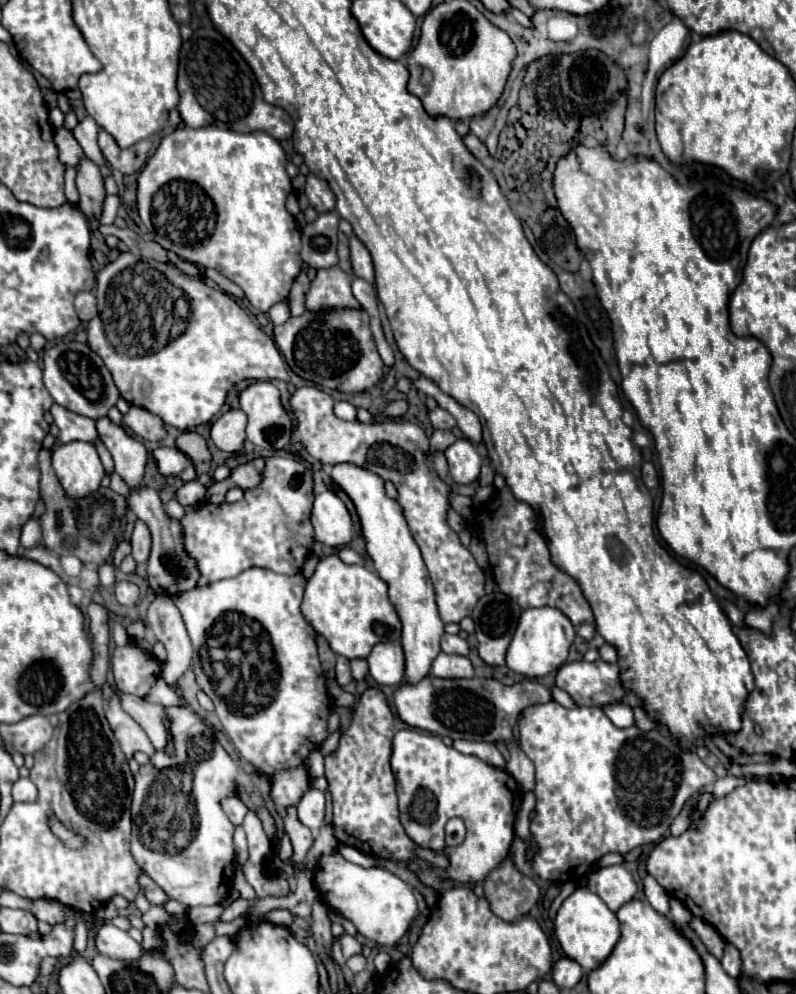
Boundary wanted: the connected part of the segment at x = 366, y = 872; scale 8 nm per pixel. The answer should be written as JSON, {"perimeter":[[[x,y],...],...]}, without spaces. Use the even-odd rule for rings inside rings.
{"perimeter":[[[333,854],[319,860],[315,882],[323,900],[337,914],[351,920],[357,926],[359,934],[371,942],[395,946],[417,916],[417,900],[413,896],[413,890],[385,868],[361,868],[347,862],[341,854]],[[329,858],[333,858],[333,864],[329,862]]]}

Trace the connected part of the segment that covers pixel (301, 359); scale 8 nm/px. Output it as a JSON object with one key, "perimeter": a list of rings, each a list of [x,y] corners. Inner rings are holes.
{"perimeter":[[[333,308],[319,312],[303,312],[275,326],[273,340],[289,368],[321,388],[347,394],[367,392],[383,380],[383,360],[377,352],[369,326],[369,314],[363,308]]]}

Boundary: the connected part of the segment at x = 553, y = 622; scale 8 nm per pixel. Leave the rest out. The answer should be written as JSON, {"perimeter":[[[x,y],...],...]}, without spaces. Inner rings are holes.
{"perimeter":[[[549,606],[543,608],[527,608],[521,614],[517,632],[507,650],[507,666],[523,674],[527,678],[541,678],[549,672],[555,672],[561,664],[565,664],[569,648],[575,640],[575,626],[561,614],[561,610],[553,610]]]}

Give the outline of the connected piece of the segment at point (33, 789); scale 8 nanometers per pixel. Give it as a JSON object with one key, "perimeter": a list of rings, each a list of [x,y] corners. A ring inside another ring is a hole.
{"perimeter":[[[19,778],[13,784],[13,800],[15,802],[35,802],[37,800],[37,786],[29,778]]]}

